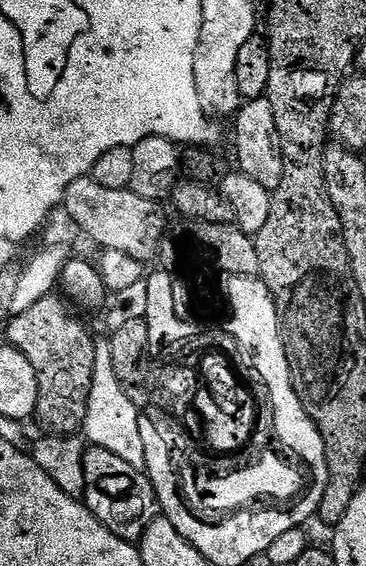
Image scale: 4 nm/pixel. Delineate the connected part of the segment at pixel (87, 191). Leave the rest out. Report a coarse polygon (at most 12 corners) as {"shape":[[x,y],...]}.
{"shape":[[80,177],[62,209],[112,255],[151,262],[157,202]]}

